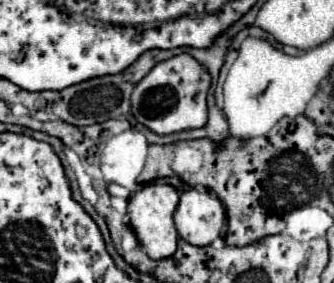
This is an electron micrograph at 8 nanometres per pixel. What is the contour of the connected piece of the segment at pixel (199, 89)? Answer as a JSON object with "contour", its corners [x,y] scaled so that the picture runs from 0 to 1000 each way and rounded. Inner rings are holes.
{"contour":[[[545,187],[503,216],[473,223],[395,322],[395,399],[473,477],[515,477],[563,456],[599,456],[623,435],[623,314],[635,272],[629,258],[569,194]]]}

